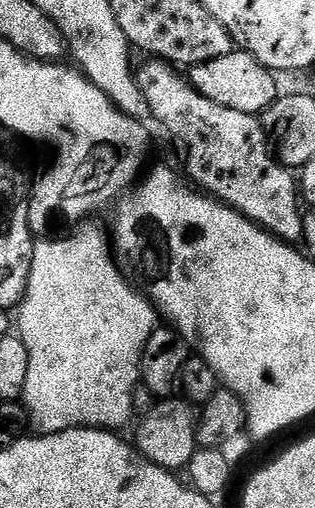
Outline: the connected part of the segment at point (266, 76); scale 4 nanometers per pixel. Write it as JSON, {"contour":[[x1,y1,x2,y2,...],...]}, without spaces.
{"contour":[[232,49,225,57,217,57,217,61,205,61,201,65,190,68,189,82,209,101,217,101,225,109,237,109,237,113,249,113,262,116,266,107,271,107,280,98,279,87,275,84,276,72,270,71,257,57,253,57,242,49]]}

